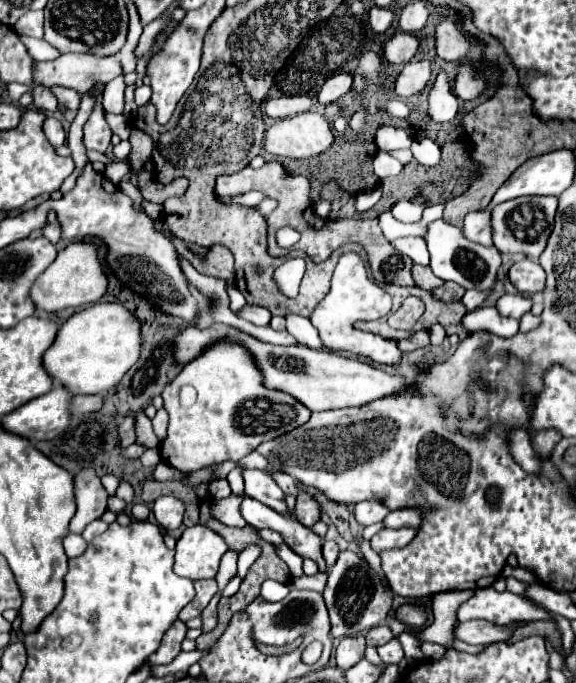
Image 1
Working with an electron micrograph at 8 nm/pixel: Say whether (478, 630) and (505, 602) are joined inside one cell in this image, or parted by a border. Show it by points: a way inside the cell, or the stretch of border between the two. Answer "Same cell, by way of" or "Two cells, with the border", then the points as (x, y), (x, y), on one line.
Two cells, with the border (457, 621), (465, 622), (472, 620), (485, 620), (490, 621), (492, 624), (495, 625), (509, 626)

